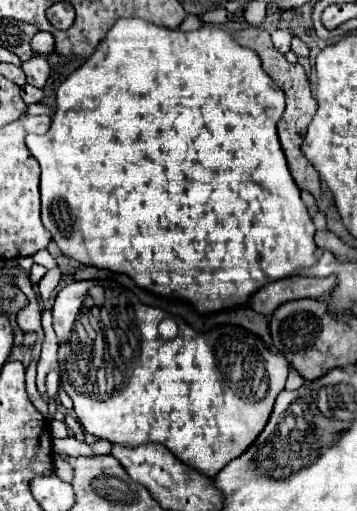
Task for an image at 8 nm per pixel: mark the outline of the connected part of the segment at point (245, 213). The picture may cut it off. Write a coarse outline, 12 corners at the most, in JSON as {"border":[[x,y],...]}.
{"border":[[122,19],[56,89],[42,223],[200,313],[316,263],[282,89]]}

